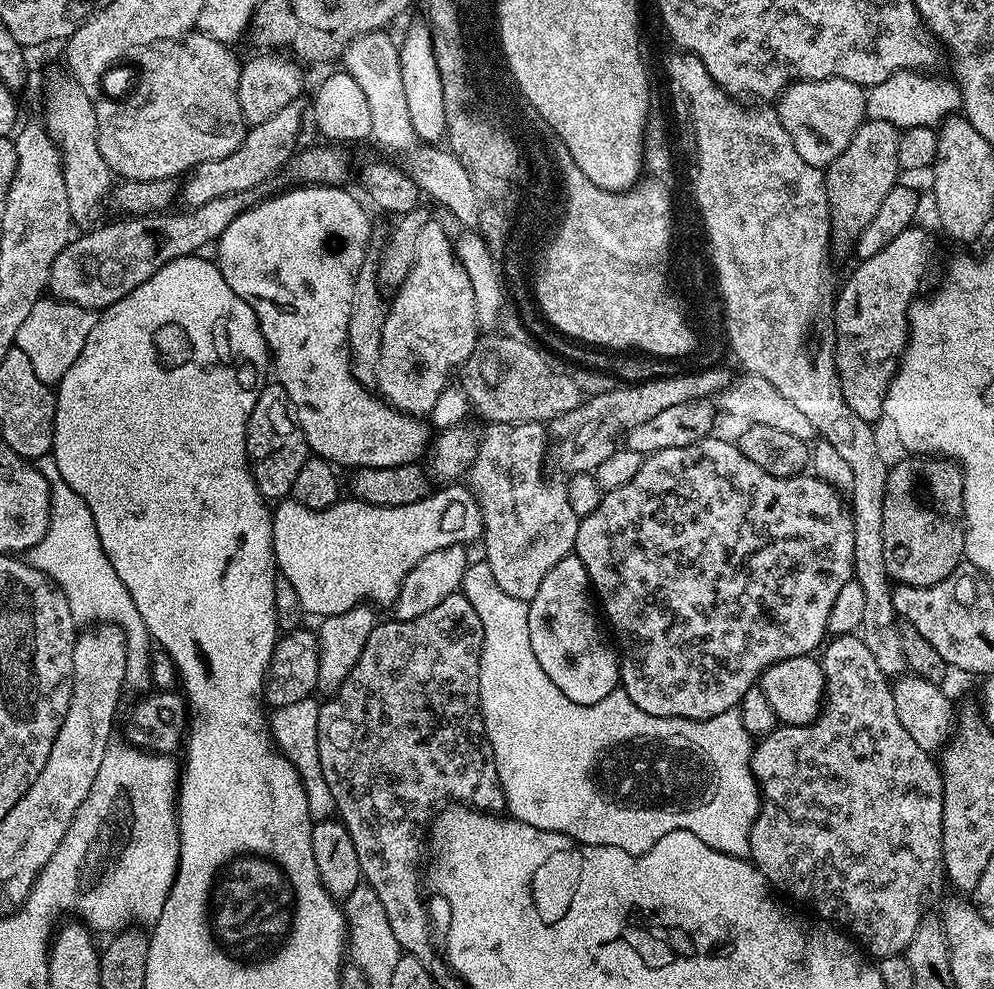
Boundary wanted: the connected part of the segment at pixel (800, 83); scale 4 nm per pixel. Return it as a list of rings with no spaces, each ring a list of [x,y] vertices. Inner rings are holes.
[[[826,78],[825,80],[797,80],[779,93],[774,111],[781,126],[790,134],[790,142],[802,154],[802,159],[810,166],[821,170],[850,146],[850,138],[858,126],[866,119],[867,98],[863,84],[846,82],[846,78]]]

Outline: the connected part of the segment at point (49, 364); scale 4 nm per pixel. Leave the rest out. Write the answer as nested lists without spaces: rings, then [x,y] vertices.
[[[42,298],[30,310],[26,322],[18,326],[15,347],[30,358],[34,365],[34,374],[42,378],[49,386],[59,385],[60,380],[74,366],[74,358],[82,354],[82,346],[86,346],[86,338],[90,330],[94,330],[97,313],[90,308],[83,308],[74,302],[66,302],[55,298]]]

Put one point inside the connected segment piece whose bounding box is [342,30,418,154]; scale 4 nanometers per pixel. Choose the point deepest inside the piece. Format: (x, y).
(373, 60)

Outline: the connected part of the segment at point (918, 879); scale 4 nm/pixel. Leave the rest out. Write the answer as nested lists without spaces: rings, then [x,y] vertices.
[[[856,634],[832,636],[823,652],[824,656],[819,657],[824,671],[824,707],[820,717],[812,724],[777,726],[752,749],[752,777],[760,786],[761,801],[760,812],[754,818],[750,830],[748,856],[777,893],[783,894],[789,901],[797,900],[792,901],[797,905],[809,904],[813,908],[811,911],[819,919],[847,933],[869,957],[898,956],[907,953],[910,938],[914,938],[918,926],[925,919],[924,899],[928,895],[938,895],[940,887],[945,887],[946,884],[942,850],[944,780],[940,777],[937,761],[929,752],[922,750],[922,746],[918,746],[918,742],[910,738],[910,730],[906,730],[906,726],[898,722],[892,684],[889,677],[882,674],[878,662],[874,662],[874,654],[866,650],[866,642],[862,642]]]

